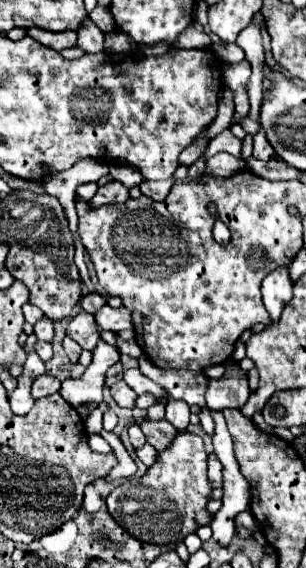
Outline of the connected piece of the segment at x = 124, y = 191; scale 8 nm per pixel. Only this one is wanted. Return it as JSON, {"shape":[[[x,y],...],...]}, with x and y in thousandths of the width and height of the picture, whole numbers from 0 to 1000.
{"shape":[[[356,319],[350,326],[324,329],[317,343],[291,354],[291,364],[337,364],[363,357],[408,357],[422,350],[422,333],[389,319]]]}

